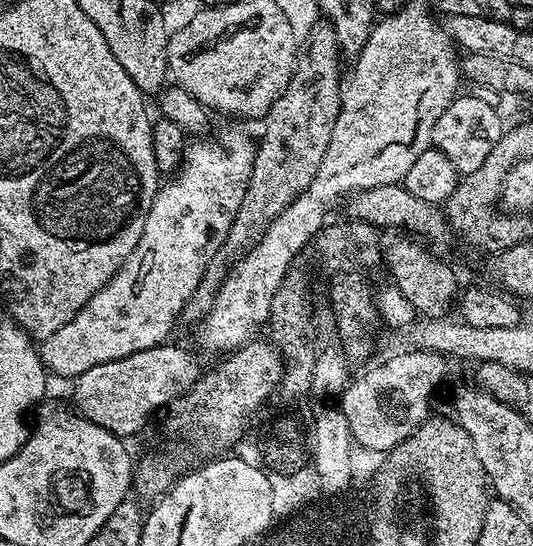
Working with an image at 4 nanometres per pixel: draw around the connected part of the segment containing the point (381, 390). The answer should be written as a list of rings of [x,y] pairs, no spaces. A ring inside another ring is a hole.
[[[407,350],[390,356],[365,375],[357,374],[340,395],[338,406],[346,415],[349,433],[357,448],[387,453],[430,418],[428,406],[432,403],[432,394],[448,371],[445,356],[437,351]]]

